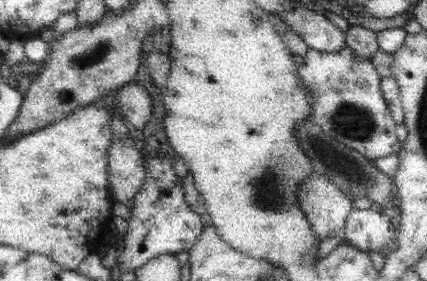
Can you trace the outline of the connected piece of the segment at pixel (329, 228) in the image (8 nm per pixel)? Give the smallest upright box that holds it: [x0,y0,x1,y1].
[298,171,353,239]

